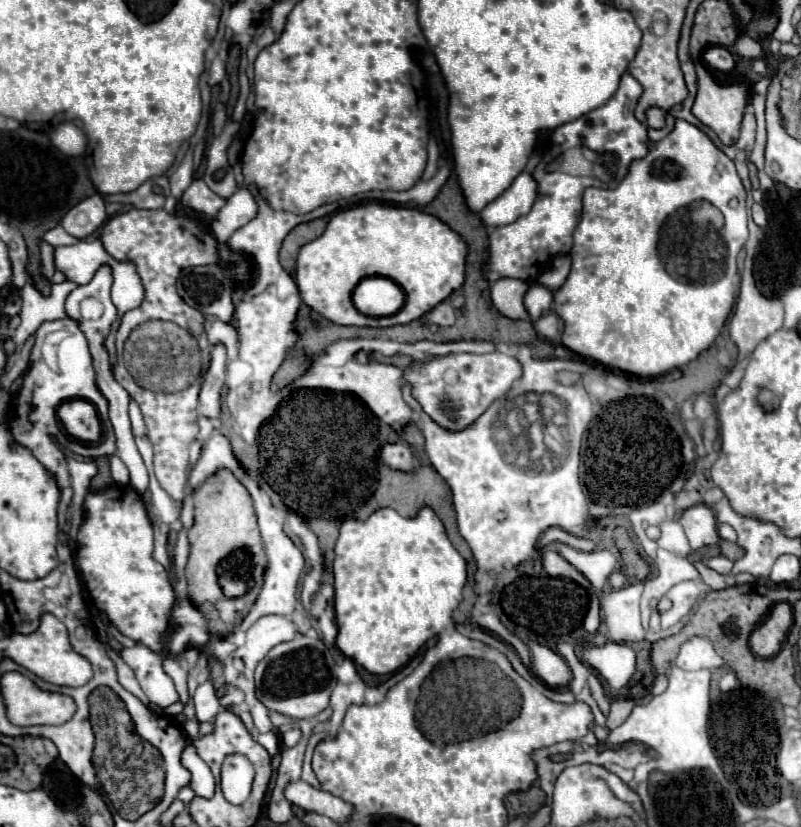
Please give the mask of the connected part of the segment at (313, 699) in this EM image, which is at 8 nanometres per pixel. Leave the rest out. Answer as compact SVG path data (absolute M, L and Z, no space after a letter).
M299 633L295 639L273 647L257 665L255 671L257 697L267 709L279 711L295 719L311 719L329 707L331 693L337 685L333 667L335 661L325 643L317 635Z

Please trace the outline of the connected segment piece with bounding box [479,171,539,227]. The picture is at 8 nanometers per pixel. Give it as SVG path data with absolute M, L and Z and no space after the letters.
M523 171L517 175L517 179L497 197L493 199L479 215L487 227L499 227L509 225L517 217L531 211L535 199L537 199L537 181L531 173Z

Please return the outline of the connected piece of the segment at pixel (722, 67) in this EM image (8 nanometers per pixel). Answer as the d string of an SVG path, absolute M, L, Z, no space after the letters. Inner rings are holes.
M711 47L703 53L703 61L709 69L713 71L721 71L721 73L731 73L735 67L733 55L729 53L729 49L725 47Z

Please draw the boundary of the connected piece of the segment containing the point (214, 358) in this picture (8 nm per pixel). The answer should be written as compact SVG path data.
M215 343L211 347L211 363L203 377L203 387L199 393L199 413L207 417L219 417L219 395L225 381L225 345Z

